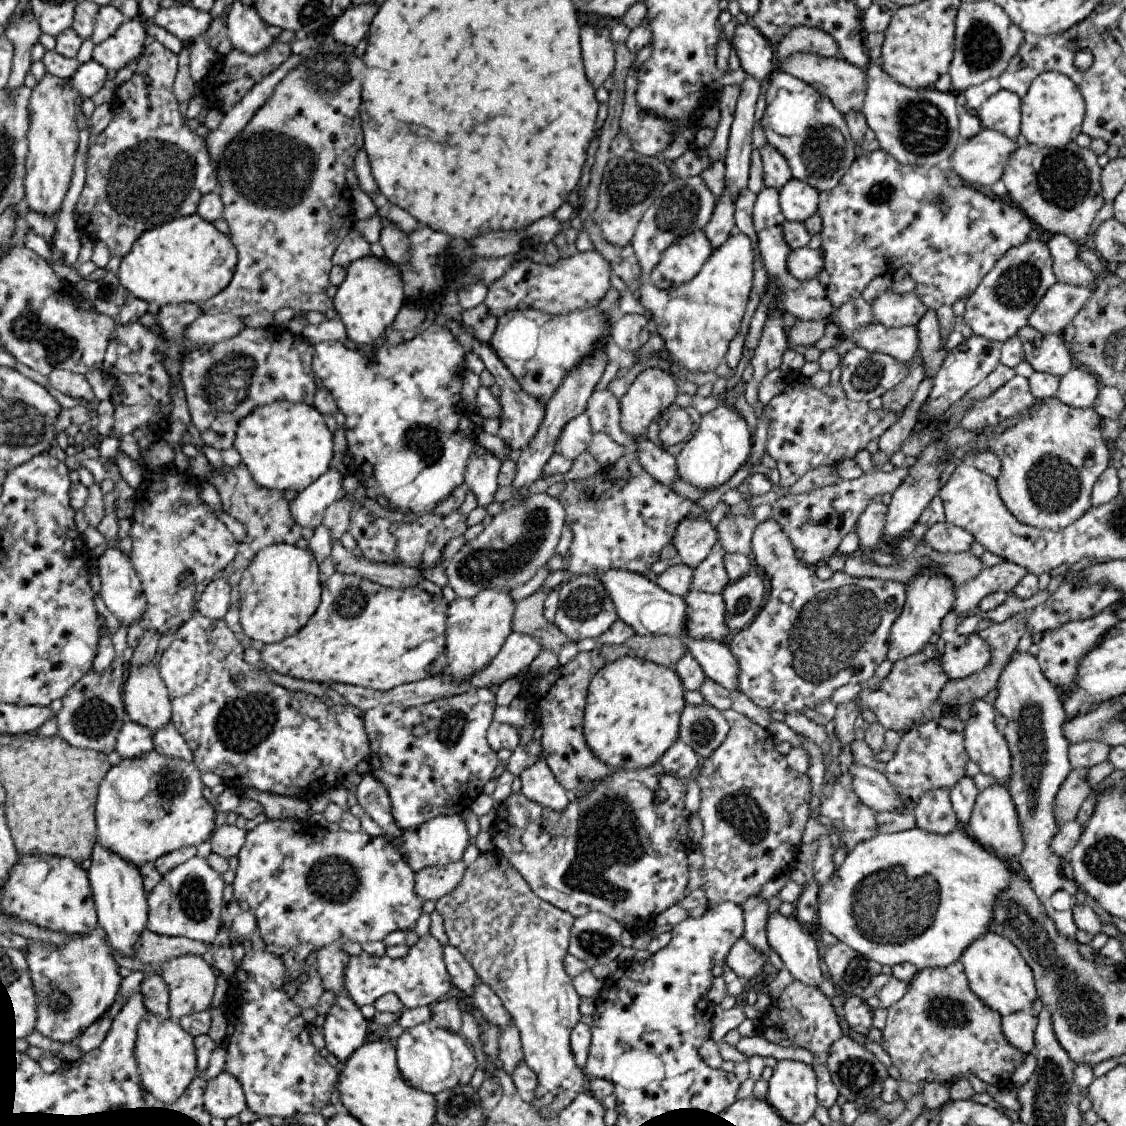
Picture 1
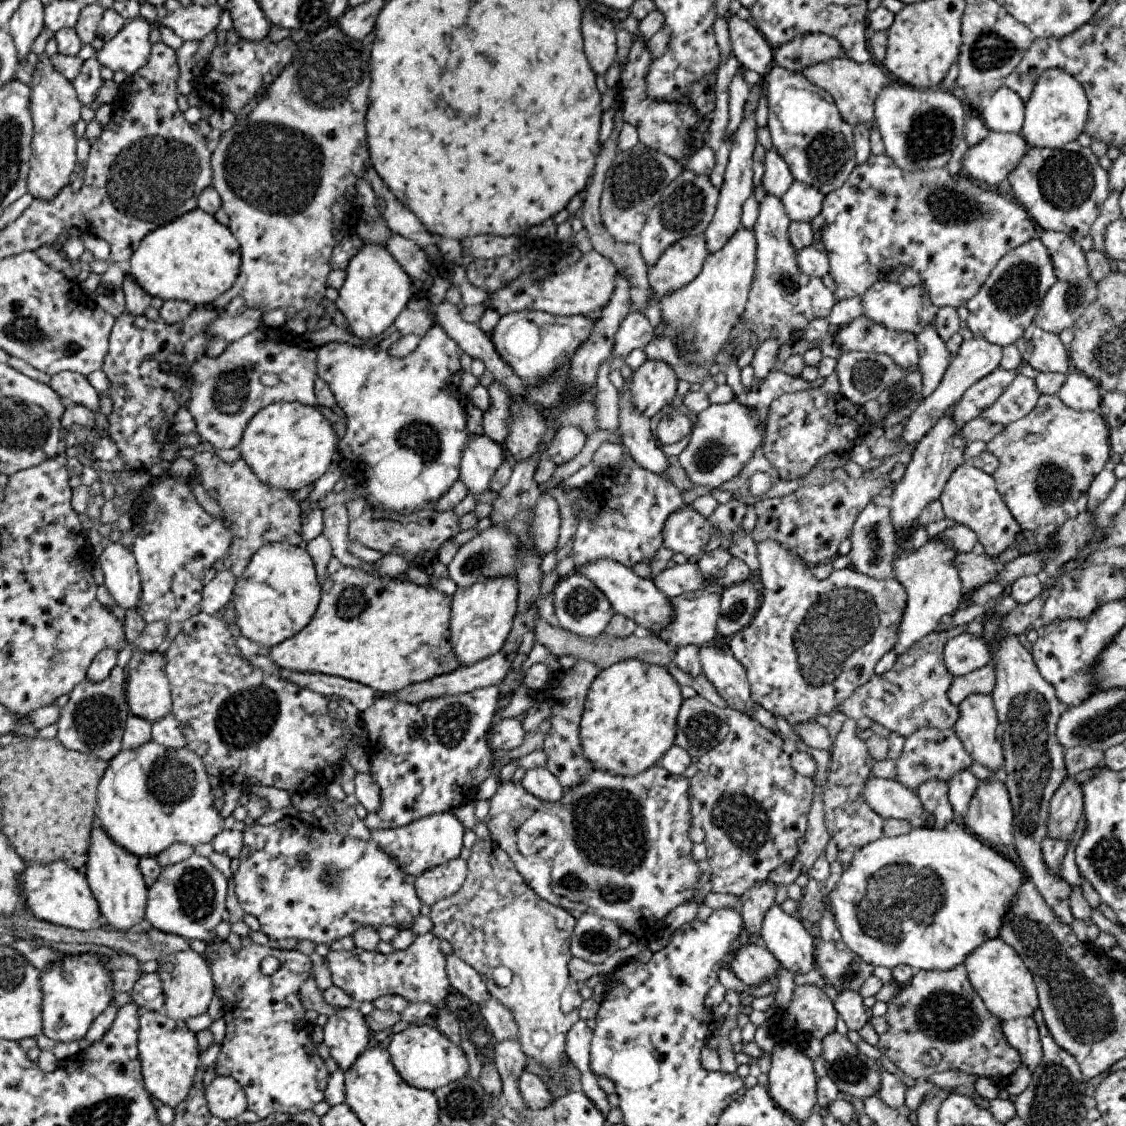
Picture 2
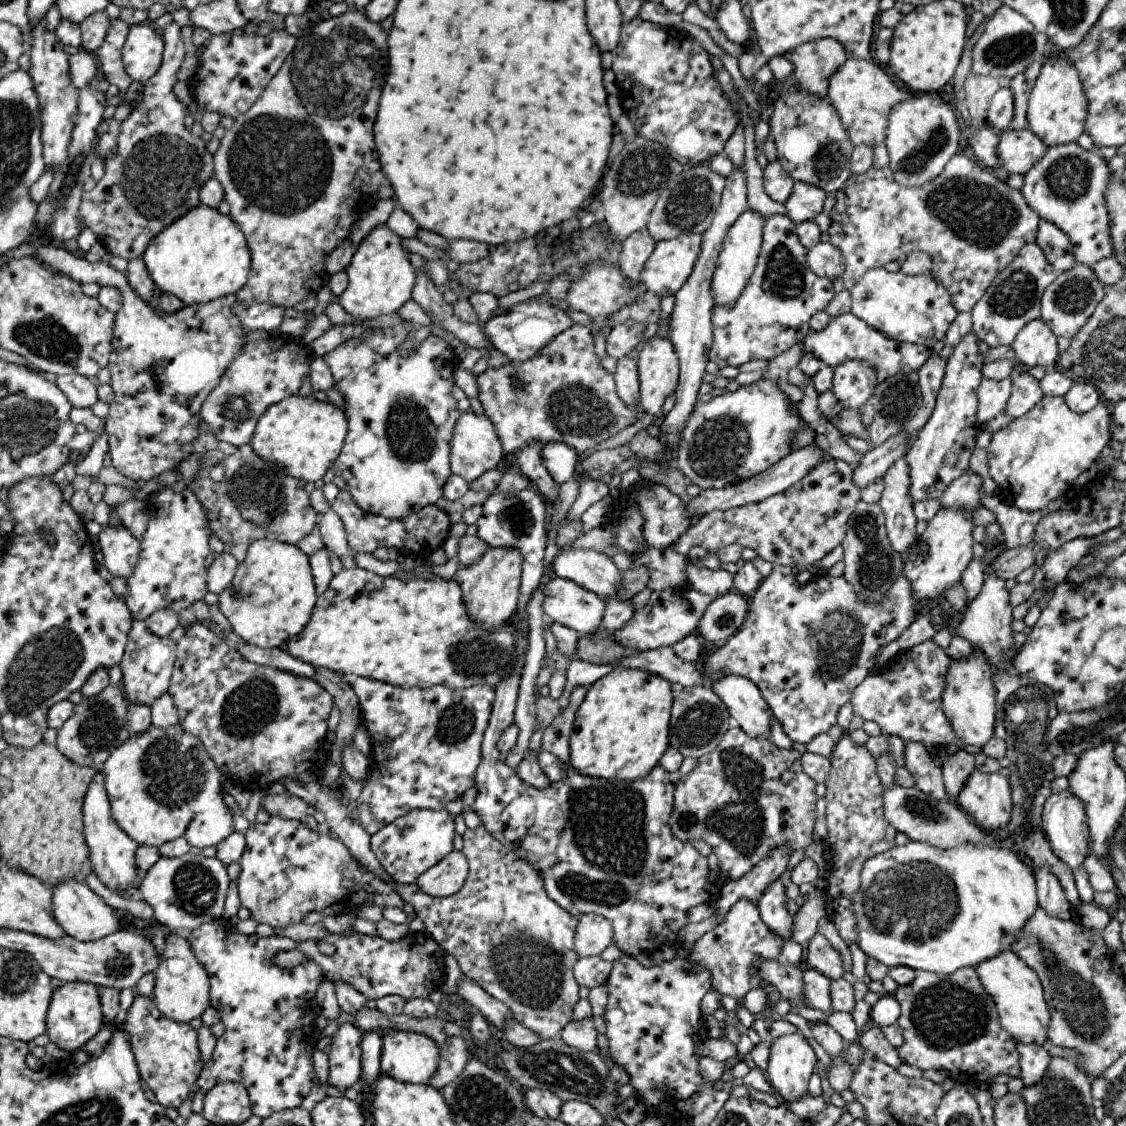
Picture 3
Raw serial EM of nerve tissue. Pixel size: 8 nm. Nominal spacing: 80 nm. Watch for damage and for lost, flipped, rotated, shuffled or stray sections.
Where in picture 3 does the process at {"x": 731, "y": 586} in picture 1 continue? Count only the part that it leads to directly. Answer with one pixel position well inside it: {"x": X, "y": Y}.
{"x": 723, "y": 617}

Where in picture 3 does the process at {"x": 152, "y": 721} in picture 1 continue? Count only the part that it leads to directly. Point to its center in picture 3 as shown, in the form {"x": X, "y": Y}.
{"x": 149, "y": 664}

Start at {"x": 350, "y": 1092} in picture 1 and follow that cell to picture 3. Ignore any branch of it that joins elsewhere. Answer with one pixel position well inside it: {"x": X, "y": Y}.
{"x": 412, "y": 1121}

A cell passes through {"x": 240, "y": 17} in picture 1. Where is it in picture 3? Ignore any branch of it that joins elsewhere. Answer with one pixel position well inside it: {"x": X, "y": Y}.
{"x": 253, "y": 0}

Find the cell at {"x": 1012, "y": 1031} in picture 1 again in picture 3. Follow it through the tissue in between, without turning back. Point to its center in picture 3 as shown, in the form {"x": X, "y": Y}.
{"x": 1034, "y": 1060}

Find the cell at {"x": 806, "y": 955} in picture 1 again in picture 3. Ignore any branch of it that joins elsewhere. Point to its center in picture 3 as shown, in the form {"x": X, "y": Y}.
{"x": 772, "y": 905}

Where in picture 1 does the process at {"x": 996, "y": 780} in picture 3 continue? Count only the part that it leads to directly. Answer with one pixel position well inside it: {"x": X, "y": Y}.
{"x": 994, "y": 825}

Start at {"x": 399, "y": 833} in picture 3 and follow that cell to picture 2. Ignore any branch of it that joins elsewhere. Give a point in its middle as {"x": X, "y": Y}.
{"x": 416, "y": 847}

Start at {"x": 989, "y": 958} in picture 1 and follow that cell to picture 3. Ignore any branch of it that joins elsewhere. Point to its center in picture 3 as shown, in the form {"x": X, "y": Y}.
{"x": 1022, "y": 1010}

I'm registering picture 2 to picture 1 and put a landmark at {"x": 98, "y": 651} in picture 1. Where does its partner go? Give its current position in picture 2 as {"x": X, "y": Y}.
{"x": 98, "y": 651}

